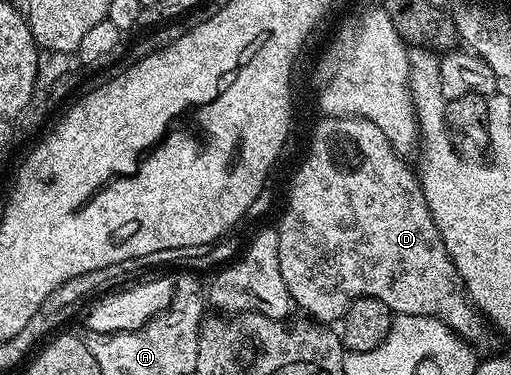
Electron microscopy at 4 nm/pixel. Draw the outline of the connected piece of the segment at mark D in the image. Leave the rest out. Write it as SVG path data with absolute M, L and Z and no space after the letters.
M324 116L321 122L312 130L312 139L308 142L308 155L300 162L296 175L292 178L292 187L288 190L288 207L278 223L278 264L282 264L282 280L286 280L289 299L301 306L303 313L309 319L321 324L336 324L344 317L350 304L359 298L382 300L382 304L390 307L393 315L409 314L410 316L426 316L445 322L454 333L459 334L465 342L476 344L484 334L486 319L472 304L468 297L468 289L464 287L458 268L454 268L454 260L446 252L446 244L442 244L442 236L430 216L430 208L426 204L424 189L420 187L420 179L407 166L405 159L392 149L391 144L382 136L382 128L370 124L365 118L351 116Z

